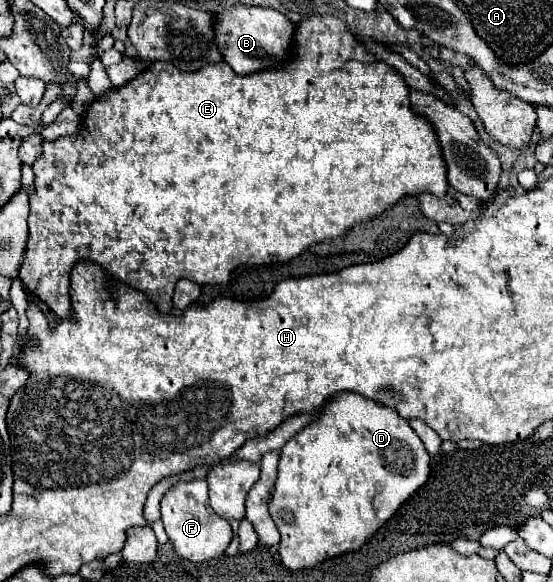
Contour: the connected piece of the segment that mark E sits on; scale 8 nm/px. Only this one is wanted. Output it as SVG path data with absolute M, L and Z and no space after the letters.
M312 16L298 24L294 60L280 70L262 70L246 78L234 76L230 66L210 64L196 72L184 74L170 62L152 62L142 74L120 88L110 88L106 94L94 98L80 122L78 134L66 134L52 142L42 142L42 154L32 164L36 174L32 190L32 218L30 240L26 246L24 262L20 264L20 280L24 288L38 298L68 298L68 274L78 260L92 260L106 268L114 278L128 286L142 290L160 312L170 313L174 286L178 280L188 278L198 284L226 284L230 272L242 264L260 266L274 262L288 262L298 256L306 246L338 238L354 224L364 222L388 206L398 202L404 194L430 192L444 196L448 188L446 166L440 156L436 134L432 126L410 112L408 86L388 64L376 60L354 38L346 24L332 16Z

